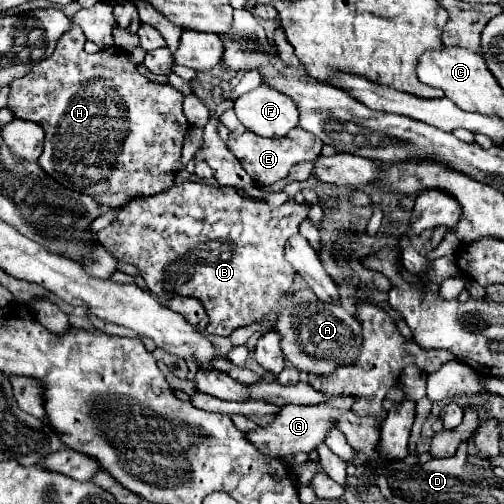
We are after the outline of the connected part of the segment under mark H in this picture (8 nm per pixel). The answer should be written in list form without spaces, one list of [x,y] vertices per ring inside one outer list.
[[[72,25],[72,29],[58,39],[58,45],[48,59],[42,59],[24,77],[10,83],[8,107],[16,117],[36,121],[46,131],[44,153],[38,163],[66,187],[70,185],[74,191],[96,197],[100,205],[122,207],[134,197],[166,191],[174,183],[176,161],[180,159],[184,135],[188,131],[188,119],[182,111],[184,95],[170,83],[154,83],[140,75],[124,51],[102,49],[86,53],[82,43],[82,29]]]

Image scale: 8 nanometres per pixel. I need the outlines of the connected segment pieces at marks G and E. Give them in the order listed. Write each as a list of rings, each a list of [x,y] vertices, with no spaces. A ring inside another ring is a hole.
[[[326,395],[326,399],[316,405],[284,405],[272,425],[260,427],[260,429],[250,431],[246,435],[260,451],[264,451],[264,455],[272,455],[276,459],[284,459],[284,457],[298,453],[298,451],[310,453],[320,443],[324,443],[328,431],[338,427],[334,415],[344,415],[344,413],[352,411],[354,403],[356,403],[354,395]]]
[[[228,109],[222,113],[220,121],[230,129],[230,141],[228,141],[228,149],[242,161],[244,169],[248,171],[248,175],[258,183],[258,185],[270,185],[274,181],[280,181],[288,175],[290,167],[300,163],[300,161],[312,161],[320,155],[320,149],[322,149],[322,143],[320,139],[316,139],[316,135],[300,129],[300,127],[294,127],[288,135],[280,137],[280,139],[266,139],[266,137],[260,137],[252,131],[248,131],[236,117],[234,109]]]

